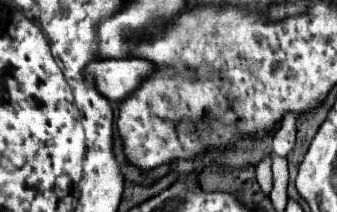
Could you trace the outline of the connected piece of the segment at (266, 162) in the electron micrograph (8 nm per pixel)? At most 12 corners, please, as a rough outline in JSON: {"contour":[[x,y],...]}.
{"contour":[[272,157],[256,168],[256,180],[266,195],[272,190]]}

